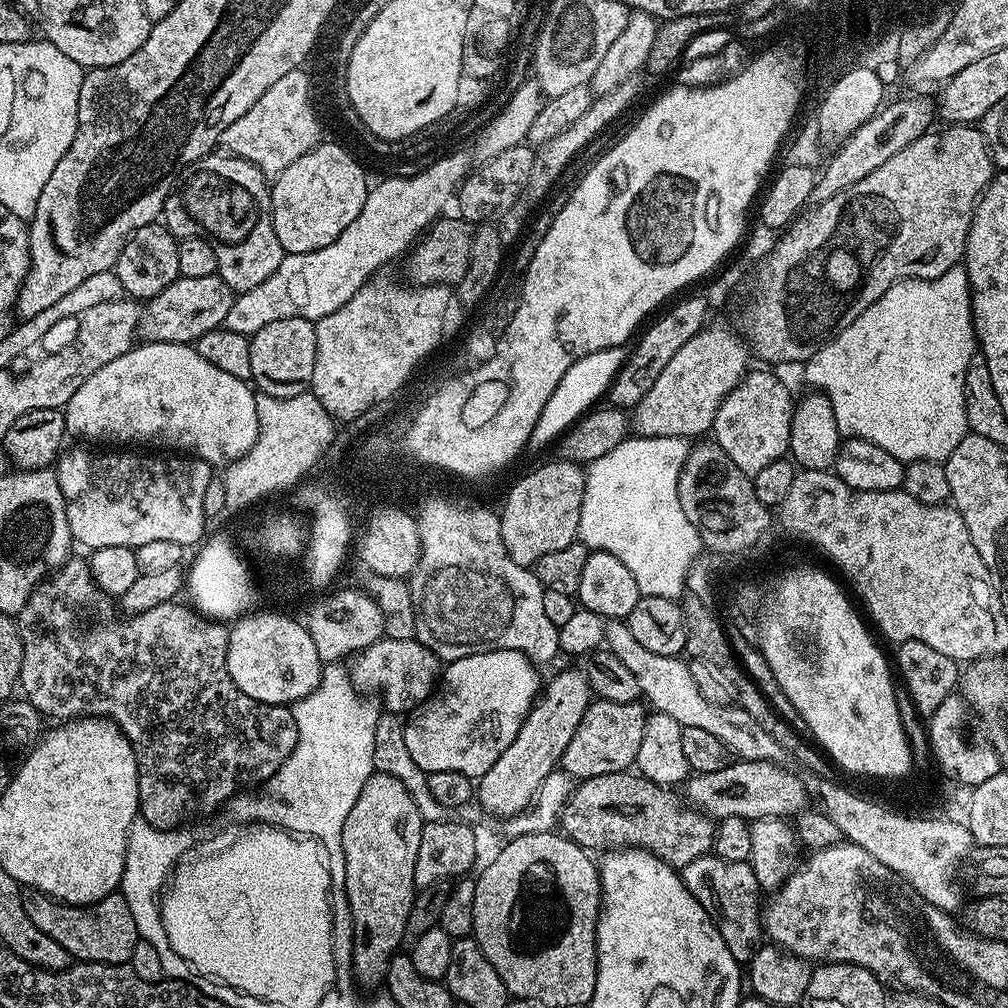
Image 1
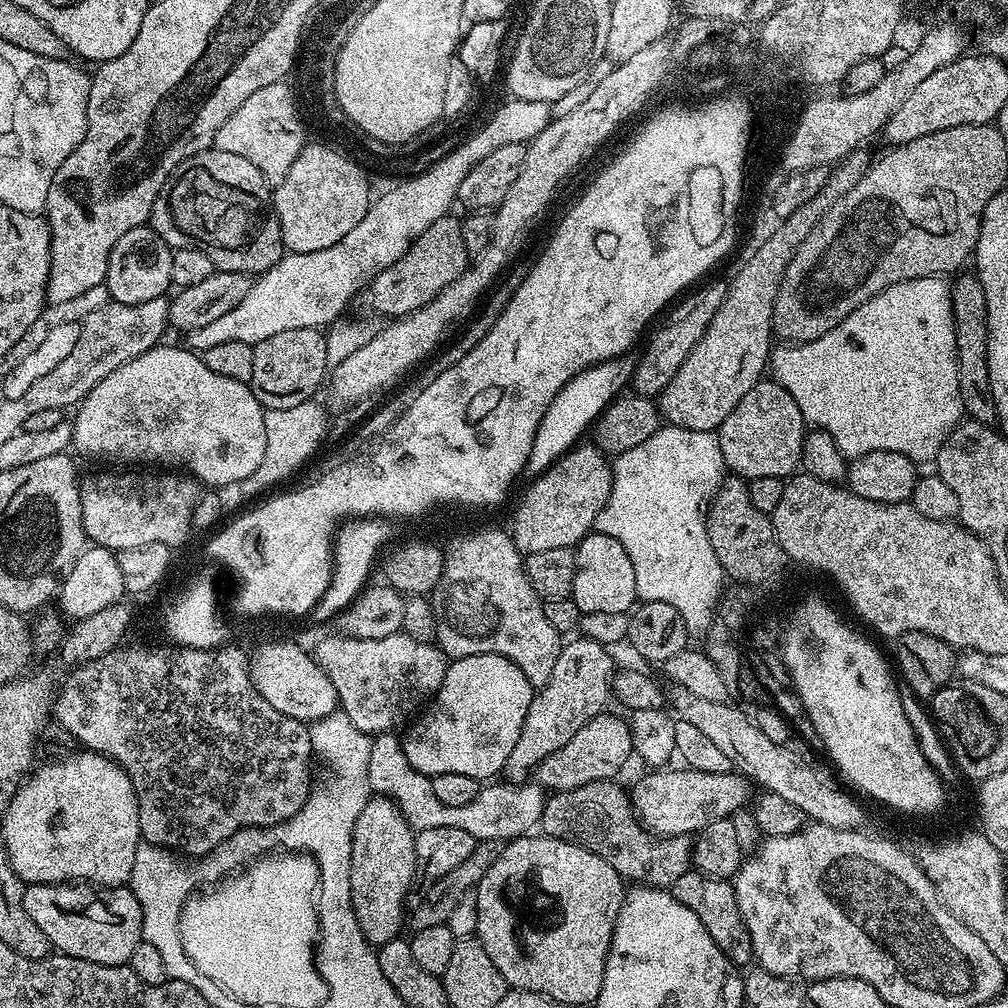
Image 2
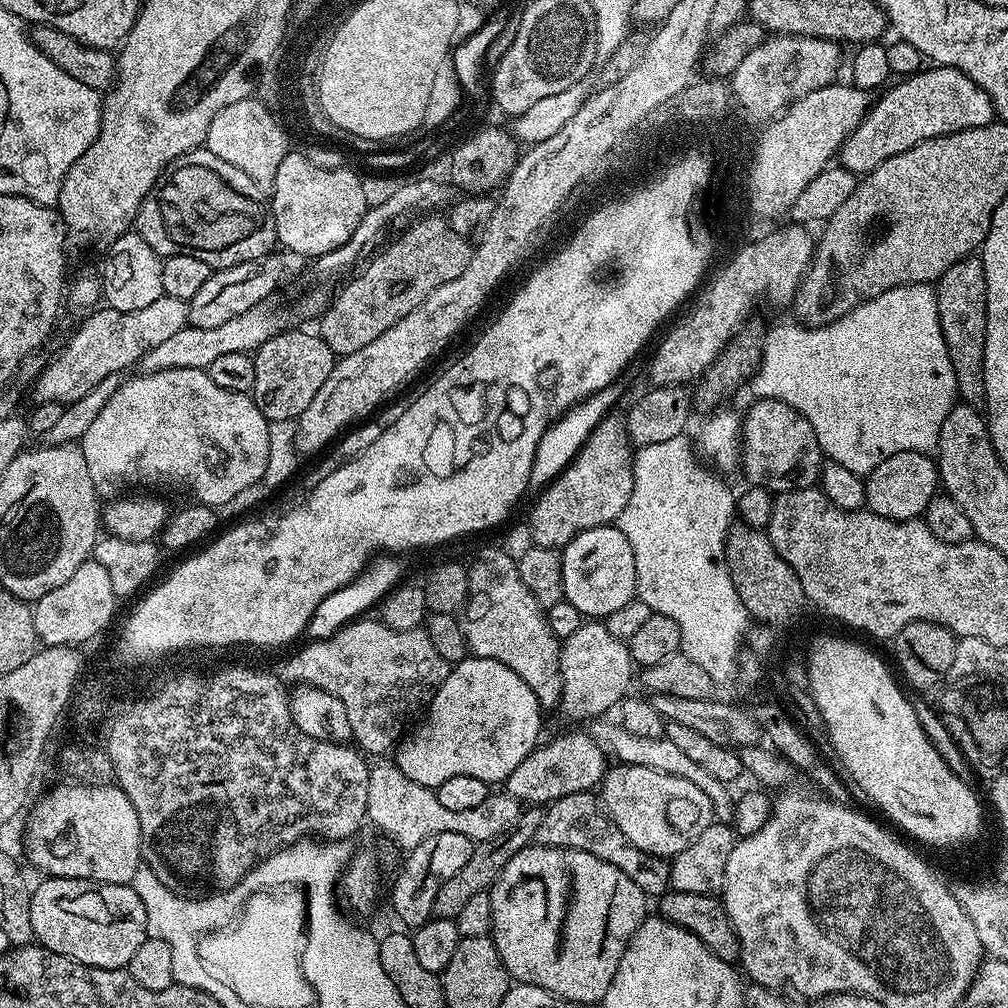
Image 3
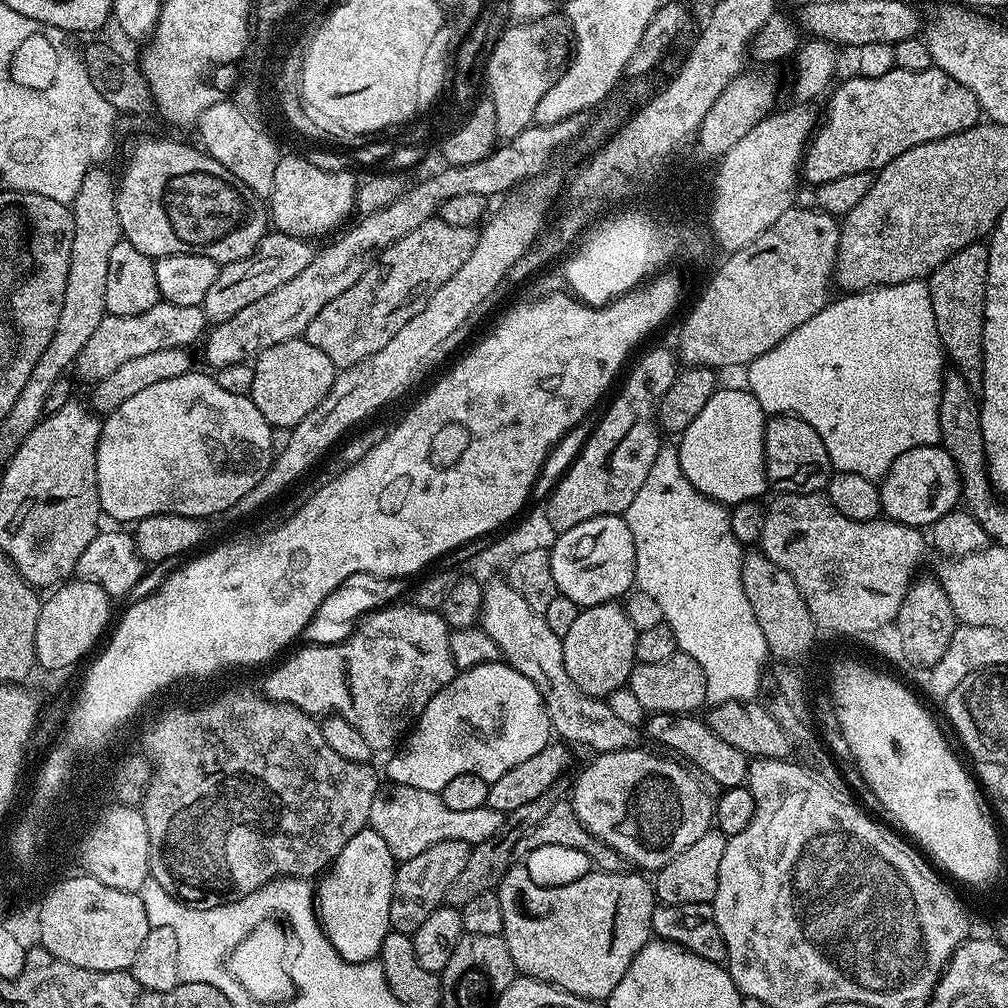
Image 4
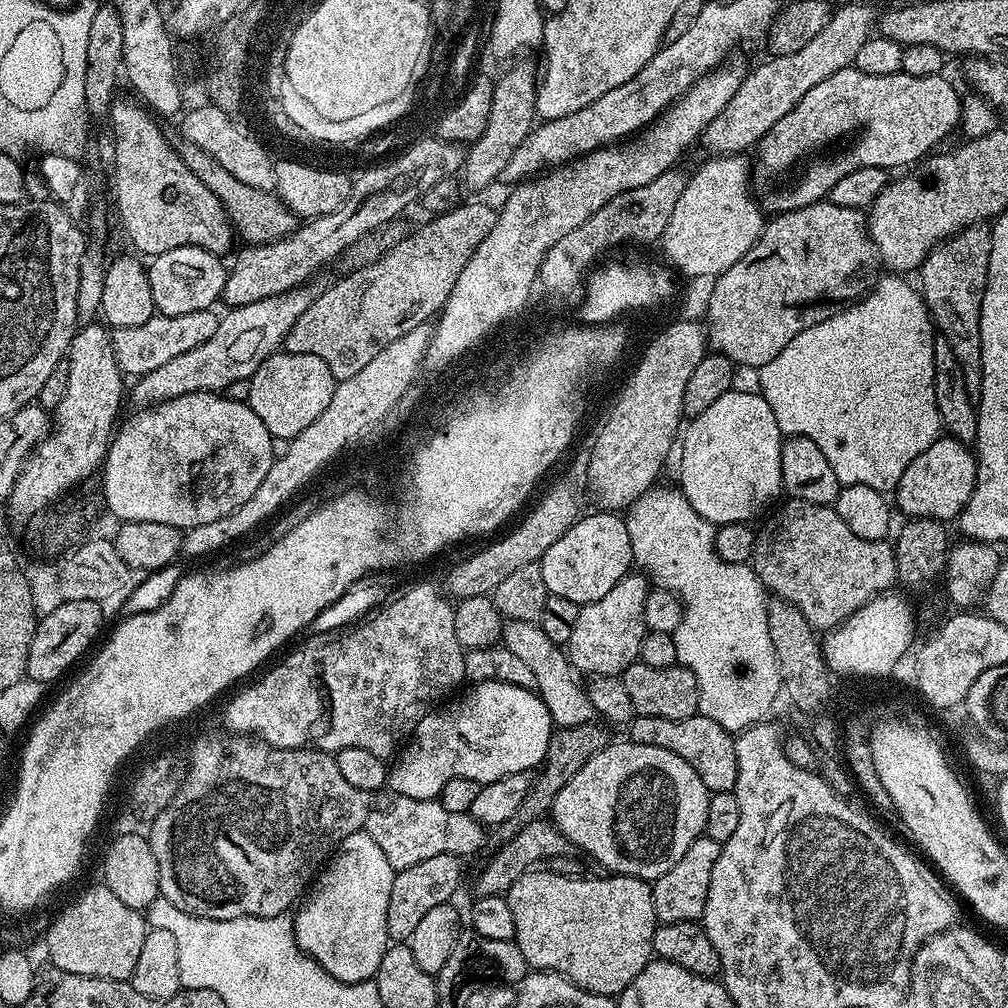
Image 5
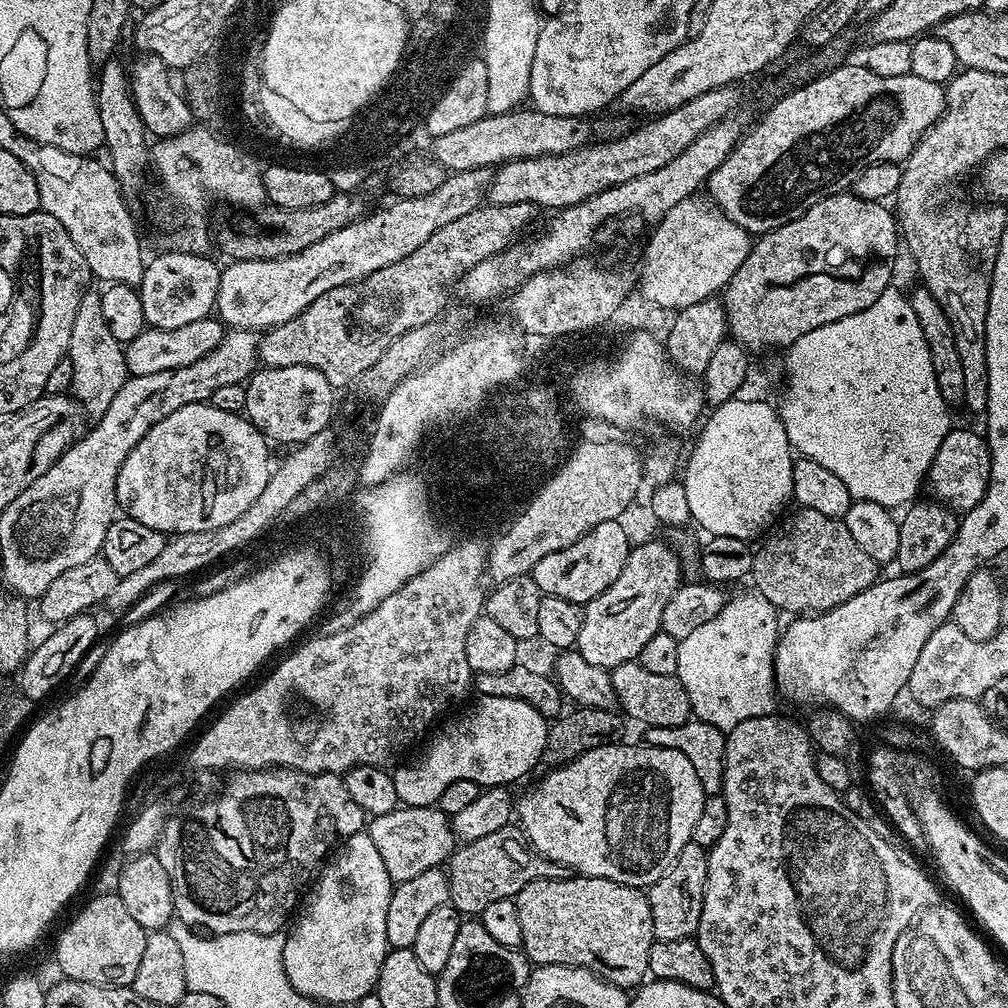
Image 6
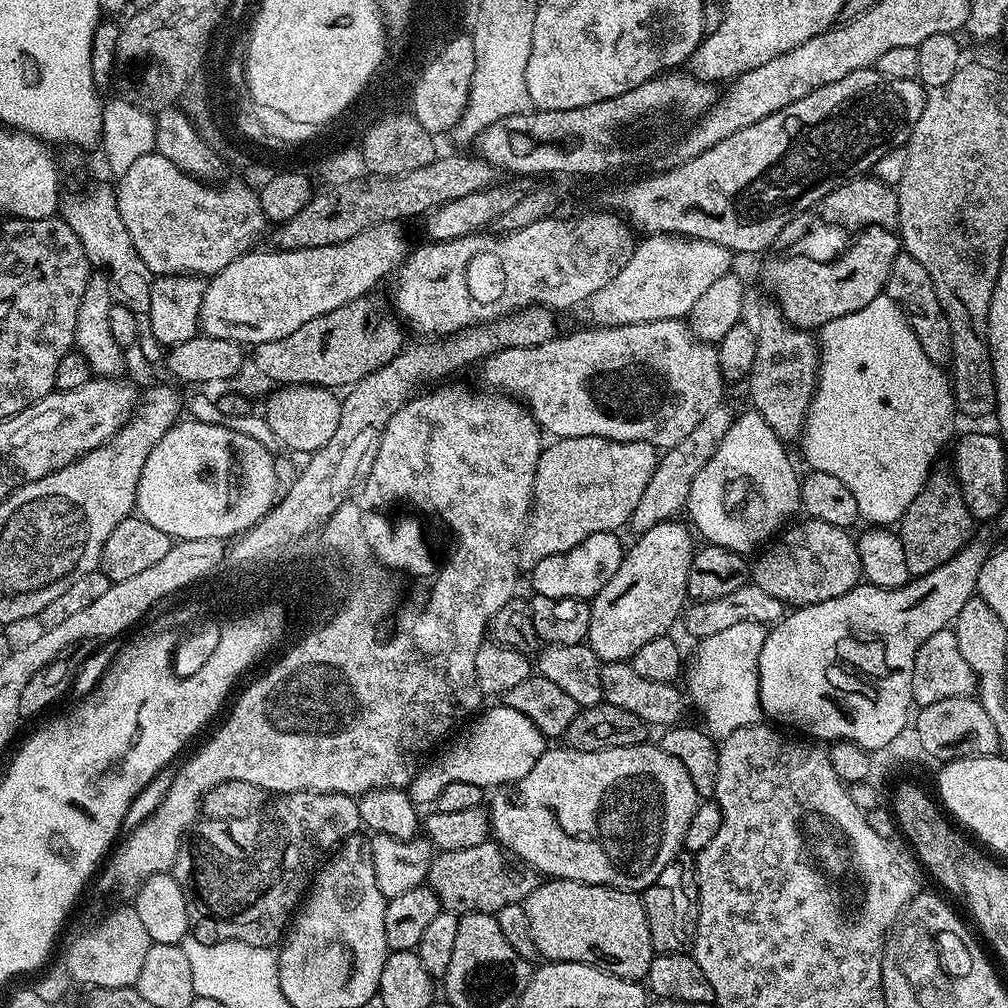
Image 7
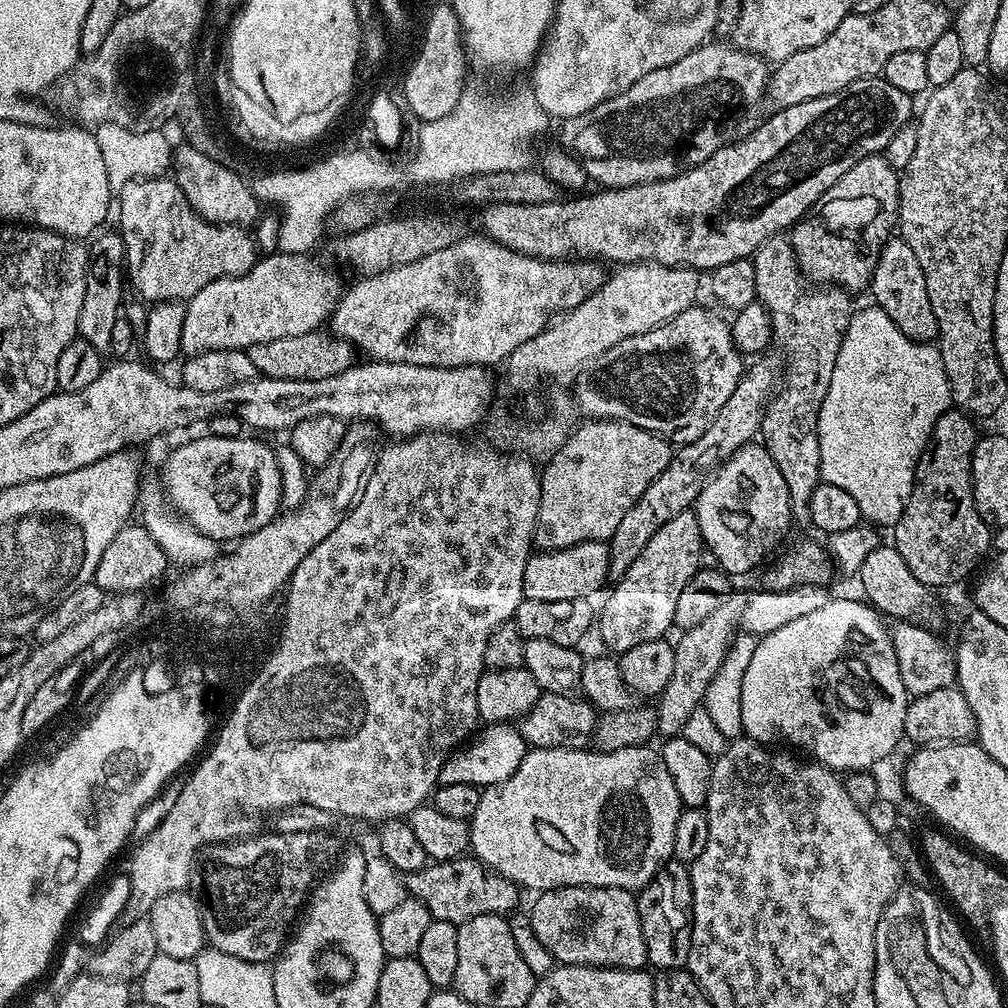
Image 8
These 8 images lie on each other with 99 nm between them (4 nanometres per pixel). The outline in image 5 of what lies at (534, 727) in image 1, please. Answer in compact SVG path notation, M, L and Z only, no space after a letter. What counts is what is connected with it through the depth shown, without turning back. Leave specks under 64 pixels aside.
M629 574L618 582L618 586L614 586L614 590L598 598L598 602L581 607L574 634L570 634L566 645L566 655L577 673L585 672L588 678L620 676L631 664L639 661L642 638L646 631L644 611L649 591L647 575Z

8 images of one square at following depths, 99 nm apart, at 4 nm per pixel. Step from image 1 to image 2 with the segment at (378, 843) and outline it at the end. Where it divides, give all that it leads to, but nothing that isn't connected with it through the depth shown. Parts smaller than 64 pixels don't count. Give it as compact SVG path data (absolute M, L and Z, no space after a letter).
M379 794L373 795L362 806L362 814L358 814L358 822L354 824L352 835L352 854L350 856L350 890L354 914L358 918L358 926L368 943L379 946L397 939L401 935L400 927L406 924L406 908L408 891L416 878L416 832L406 822L406 818L393 800Z

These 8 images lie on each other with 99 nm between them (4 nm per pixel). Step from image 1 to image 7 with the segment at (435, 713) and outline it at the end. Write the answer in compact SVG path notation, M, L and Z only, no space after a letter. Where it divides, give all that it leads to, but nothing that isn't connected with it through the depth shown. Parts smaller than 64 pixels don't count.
M503 706L486 708L447 741L448 749L437 760L429 759L417 771L406 789L413 804L435 805L438 794L442 794L443 788L450 786L450 782L474 782L474 786L479 788L495 790L502 784L513 784L518 778L526 778L526 774L534 770L534 762L538 762L546 751L546 738L538 726L534 726L526 714L518 714L518 710Z

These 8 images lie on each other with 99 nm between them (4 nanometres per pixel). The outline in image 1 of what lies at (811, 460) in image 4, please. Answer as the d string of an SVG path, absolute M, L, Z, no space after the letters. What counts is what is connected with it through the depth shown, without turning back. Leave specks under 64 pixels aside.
M749 371L738 382L738 386L734 386L734 390L730 390L730 394L726 394L722 406L718 406L718 414L714 418L711 430L716 444L722 446L722 450L726 450L730 462L734 462L734 466L738 466L738 470L742 470L751 477L756 476L758 470L770 466L770 462L785 459L790 452L788 443L790 442L794 396L788 393L787 386L772 373L775 371L764 371L768 372Z

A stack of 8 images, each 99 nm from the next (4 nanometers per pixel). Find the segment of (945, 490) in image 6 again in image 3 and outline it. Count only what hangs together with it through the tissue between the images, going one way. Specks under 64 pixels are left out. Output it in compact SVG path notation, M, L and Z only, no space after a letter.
M927 452L890 454L864 480L867 511L891 520L914 520L923 517L926 506L938 492L938 464Z

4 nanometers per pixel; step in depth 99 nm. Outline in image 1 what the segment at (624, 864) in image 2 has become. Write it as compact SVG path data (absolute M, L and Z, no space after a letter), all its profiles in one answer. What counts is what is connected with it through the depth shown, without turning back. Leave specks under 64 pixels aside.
M628 770L598 774L589 780L579 781L573 787L566 806L560 812L558 828L582 848L644 848L662 858L662 862L671 868L683 870L690 862L694 862L694 858L712 852L717 821L689 806L672 792L675 791L671 787L655 784L645 776Z

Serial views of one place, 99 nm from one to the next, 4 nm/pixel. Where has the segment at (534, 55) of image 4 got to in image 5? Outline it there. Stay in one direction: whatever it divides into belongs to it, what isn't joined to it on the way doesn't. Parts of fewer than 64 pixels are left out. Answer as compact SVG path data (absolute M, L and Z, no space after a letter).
M517 59L509 72L504 72L494 83L494 102L490 106L490 122L486 130L473 144L467 145L464 154L464 167L458 176L463 187L488 188L500 180L502 170L506 170L506 162L510 162L510 154L522 146L522 142L532 133L537 123L536 86L538 68L528 60Z

